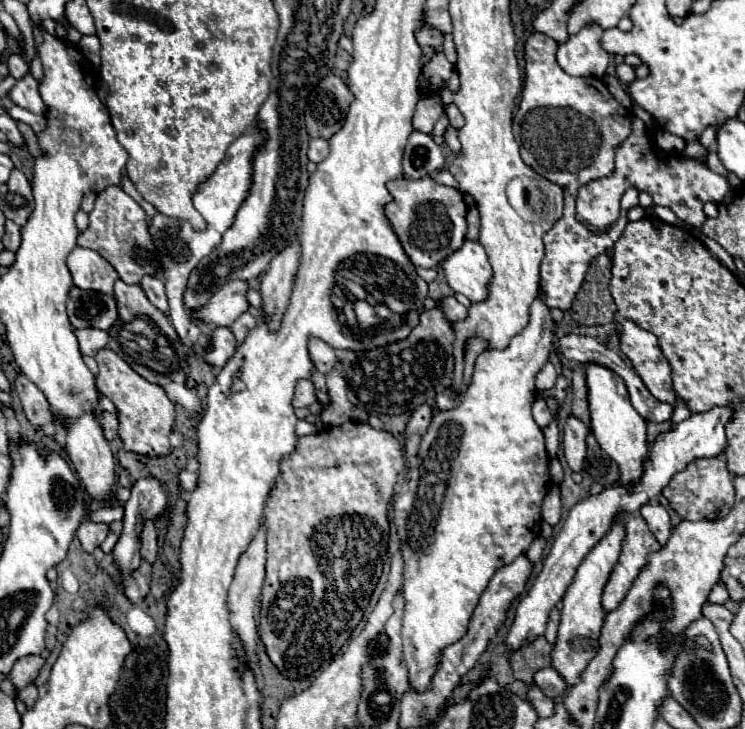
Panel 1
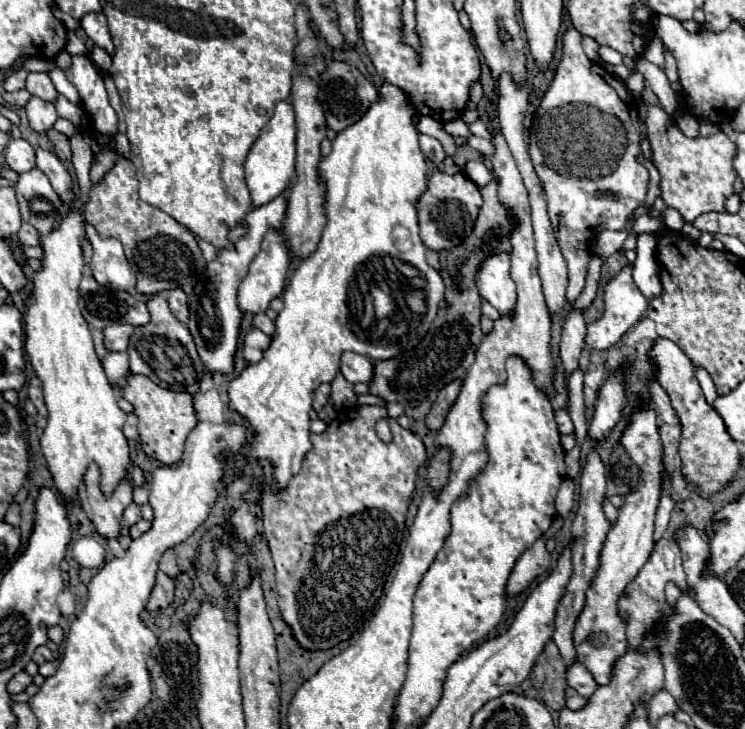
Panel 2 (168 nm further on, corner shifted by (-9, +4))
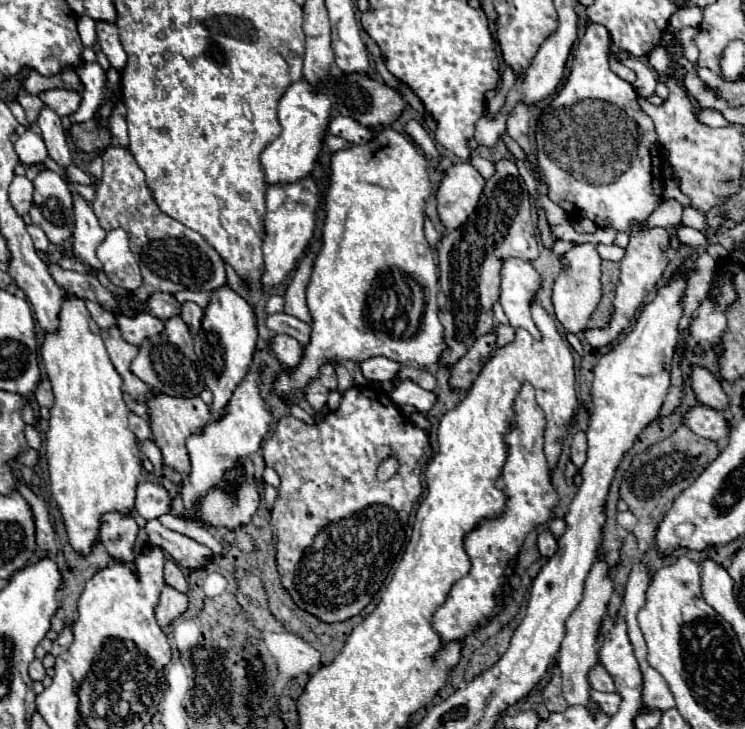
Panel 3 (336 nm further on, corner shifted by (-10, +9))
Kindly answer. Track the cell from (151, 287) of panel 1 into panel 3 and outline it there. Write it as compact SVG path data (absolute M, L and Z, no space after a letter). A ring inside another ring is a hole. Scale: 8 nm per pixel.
M184 302L182 304L182 320L186 322L186 326L194 332L200 330L200 324L202 324L202 318L204 318L204 310L194 304L194 302Z

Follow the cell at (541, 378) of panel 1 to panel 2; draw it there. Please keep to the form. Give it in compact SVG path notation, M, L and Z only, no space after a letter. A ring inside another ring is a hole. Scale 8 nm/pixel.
M569 309L565 313L565 323L563 323L563 333L561 333L561 343L559 343L559 359L565 371L565 383L569 375L577 369L577 361L581 357L583 349L583 337L585 337L585 321L581 311Z

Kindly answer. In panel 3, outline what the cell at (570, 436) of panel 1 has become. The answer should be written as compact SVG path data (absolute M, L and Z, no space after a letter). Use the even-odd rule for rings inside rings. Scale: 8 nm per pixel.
M596 560L584 586L584 600L578 604L578 608L570 614L566 620L566 636L562 640L560 652L558 652L558 668L562 672L562 688L564 698L568 706L584 706L586 710L600 710L596 702L590 698L590 682L588 674L598 664L598 648L596 648L596 636L600 632L602 618L606 614L606 606L612 598L612 568L606 560Z

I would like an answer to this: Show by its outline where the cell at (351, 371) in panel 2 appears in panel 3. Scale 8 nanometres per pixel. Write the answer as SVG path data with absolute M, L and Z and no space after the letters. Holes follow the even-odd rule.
M378 356L378 358L370 358L370 360L362 362L360 368L362 368L362 374L368 380L372 380L372 382L388 382L398 374L400 364L394 362L394 360Z

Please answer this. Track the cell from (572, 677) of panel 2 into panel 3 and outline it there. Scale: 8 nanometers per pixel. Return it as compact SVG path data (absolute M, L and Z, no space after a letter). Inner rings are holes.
M600 664L594 666L594 670L590 672L590 684L592 684L592 688L598 690L598 692L614 692L614 690L616 690L612 676L610 676L610 674L606 672L606 668L600 666Z

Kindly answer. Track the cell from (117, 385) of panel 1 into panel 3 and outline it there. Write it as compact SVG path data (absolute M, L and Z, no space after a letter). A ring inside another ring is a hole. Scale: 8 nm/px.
M158 394L156 398L152 398L150 402L146 402L150 416L152 416L152 434L154 434L154 442L160 448L162 456L164 456L164 464L174 468L180 474L188 474L190 472L190 456L188 456L188 448L186 448L186 438L200 432L208 422L210 422L210 410L208 406L202 402L200 396L194 398L170 398L166 394Z

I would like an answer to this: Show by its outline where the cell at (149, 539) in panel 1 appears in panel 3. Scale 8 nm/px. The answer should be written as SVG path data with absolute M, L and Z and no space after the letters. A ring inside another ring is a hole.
M166 562L166 568L164 568L164 582L166 582L166 586L170 586L170 588L174 588L174 590L178 590L178 592L182 592L182 594L186 594L188 592L188 584L186 584L186 578L184 578L184 574L182 574L182 570L180 570L180 566L176 564L176 562Z

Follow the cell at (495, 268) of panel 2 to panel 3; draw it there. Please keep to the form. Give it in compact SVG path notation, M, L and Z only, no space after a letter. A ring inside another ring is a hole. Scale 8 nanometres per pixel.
M510 258L502 268L502 294L500 304L510 320L512 328L524 328L534 338L540 338L540 332L530 316L530 306L540 290L540 274L530 262Z

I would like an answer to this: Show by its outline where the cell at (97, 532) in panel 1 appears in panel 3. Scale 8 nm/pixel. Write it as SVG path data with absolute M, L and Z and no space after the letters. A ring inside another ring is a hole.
M140 482L136 492L136 512L146 520L170 514L170 494L160 482Z

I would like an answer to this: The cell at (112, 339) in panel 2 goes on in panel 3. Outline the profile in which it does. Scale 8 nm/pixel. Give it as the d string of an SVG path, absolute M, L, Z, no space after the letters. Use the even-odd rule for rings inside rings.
M138 314L136 318L118 316L118 328L126 342L130 344L142 344L146 338L156 336L164 330L164 320L152 316L152 314Z

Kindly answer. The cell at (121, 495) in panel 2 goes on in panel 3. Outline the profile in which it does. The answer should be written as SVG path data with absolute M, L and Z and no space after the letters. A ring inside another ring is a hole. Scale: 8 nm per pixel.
M118 512L102 516L100 542L114 560L126 564L134 574L138 574L136 570L138 554L134 552L136 536L138 536L138 524L134 522L134 516L124 518Z

